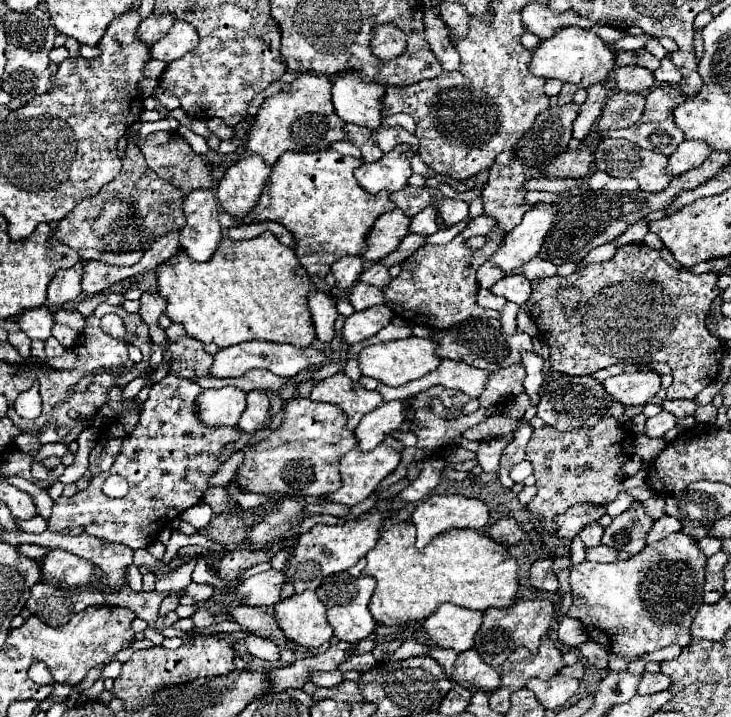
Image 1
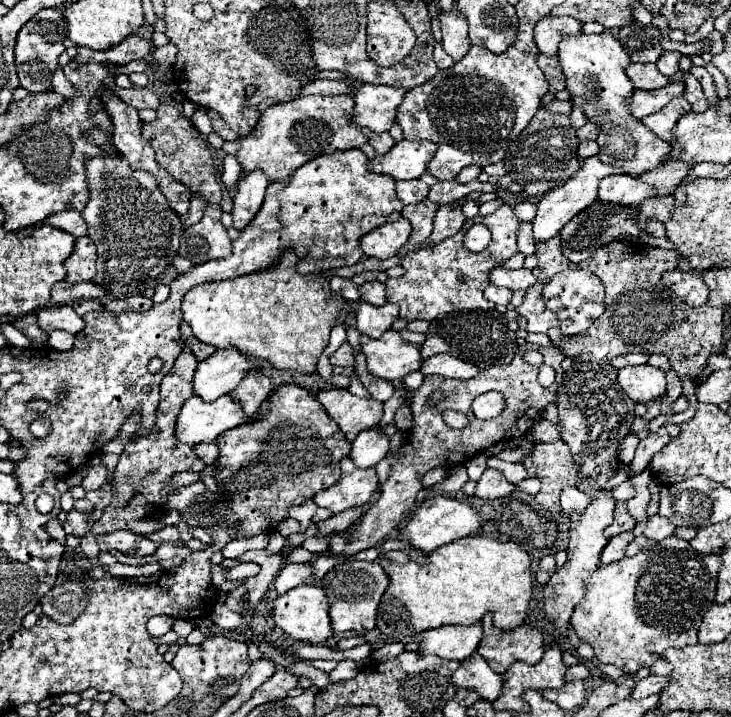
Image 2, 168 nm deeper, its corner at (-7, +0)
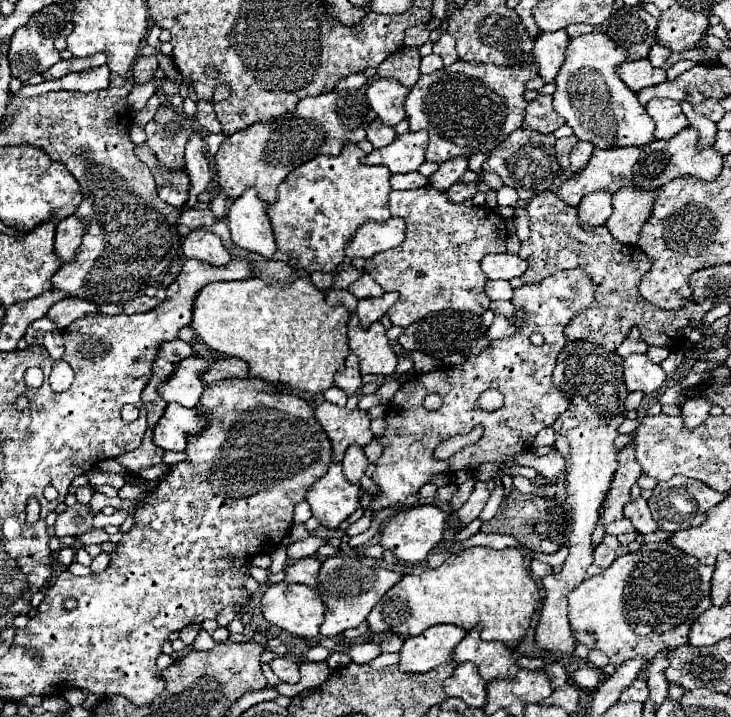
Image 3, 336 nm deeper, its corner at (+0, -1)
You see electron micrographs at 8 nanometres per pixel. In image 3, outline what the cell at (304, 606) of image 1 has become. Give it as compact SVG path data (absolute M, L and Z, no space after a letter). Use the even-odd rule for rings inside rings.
M279 582L279 584L273 584L265 590L265 594L261 598L261 612L263 612L267 622L283 628L285 632L289 632L293 636L317 638L319 626L321 626L323 616L325 616L325 606L323 606L321 596L313 588L309 588L305 584Z

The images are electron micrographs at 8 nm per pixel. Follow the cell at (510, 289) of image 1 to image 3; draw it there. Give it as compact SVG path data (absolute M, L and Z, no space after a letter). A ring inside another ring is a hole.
M491 254L481 260L481 270L489 280L513 280L525 274L527 262L511 254Z

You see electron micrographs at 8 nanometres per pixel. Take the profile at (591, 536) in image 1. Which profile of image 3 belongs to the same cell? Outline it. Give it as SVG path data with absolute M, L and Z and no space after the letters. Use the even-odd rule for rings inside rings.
M621 518L621 520L615 520L615 522L611 522L609 526L605 526L605 530L607 530L607 534L615 534L615 536L619 536L619 534L625 534L625 532L635 532L633 524L631 524L627 518Z

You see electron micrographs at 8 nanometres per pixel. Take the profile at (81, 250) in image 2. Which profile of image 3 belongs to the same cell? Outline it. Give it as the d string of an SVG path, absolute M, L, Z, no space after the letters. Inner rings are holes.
M75 216L63 218L57 224L57 232L55 232L55 254L63 264L73 262L73 258L77 256L77 250L81 246L81 238L85 234L85 224L81 220L77 220Z

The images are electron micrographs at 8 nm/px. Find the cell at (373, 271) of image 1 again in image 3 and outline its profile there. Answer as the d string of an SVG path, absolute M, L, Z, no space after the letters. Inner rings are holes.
M353 266L341 270L341 272L335 276L333 288L349 288L357 278L361 278L363 272L365 272L365 270L357 270L357 268L353 268Z

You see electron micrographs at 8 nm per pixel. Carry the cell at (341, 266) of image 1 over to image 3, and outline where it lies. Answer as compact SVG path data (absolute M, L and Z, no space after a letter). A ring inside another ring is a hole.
M327 290L325 292L325 296L327 296L327 302L331 304L331 306L337 306L337 304L343 304L343 306L347 306L351 312L357 308L357 298L349 292L349 290Z

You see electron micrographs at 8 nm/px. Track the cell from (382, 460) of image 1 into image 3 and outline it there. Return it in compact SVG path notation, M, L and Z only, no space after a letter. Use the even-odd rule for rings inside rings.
M331 462L323 478L319 478L307 492L307 502L313 516L327 528L337 528L359 506L359 484L347 482L339 462Z

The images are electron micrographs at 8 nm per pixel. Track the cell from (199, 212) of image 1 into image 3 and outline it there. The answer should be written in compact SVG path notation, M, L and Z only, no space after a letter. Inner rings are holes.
M203 226L191 230L187 236L183 236L181 246L183 246L185 258L203 260L213 266L225 266L231 260L221 238Z

